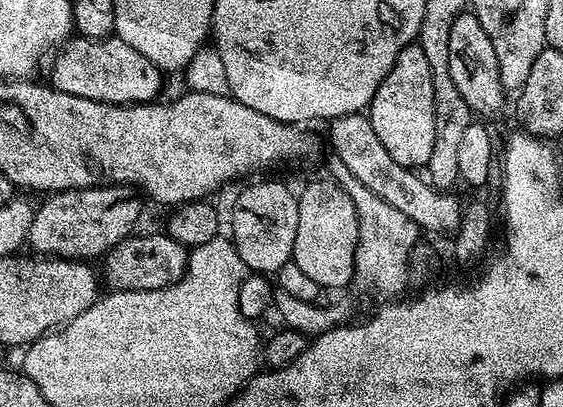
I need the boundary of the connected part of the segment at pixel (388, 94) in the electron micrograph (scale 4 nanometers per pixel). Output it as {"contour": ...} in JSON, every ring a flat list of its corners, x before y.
{"contour":[[419,42,398,53,398,61,386,73,382,85,378,85,366,114,370,125,374,125,374,133,378,133,378,141,382,141,395,163,409,169,427,168,434,149,434,77]]}

